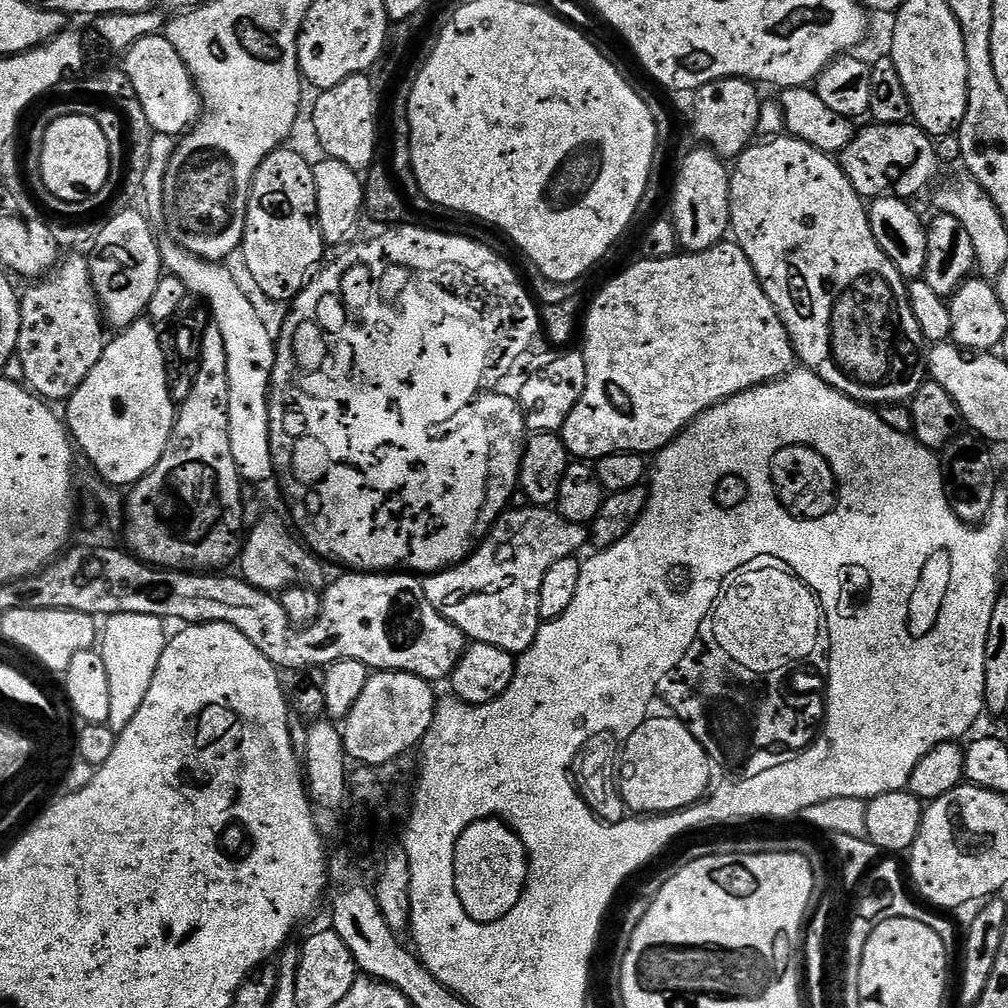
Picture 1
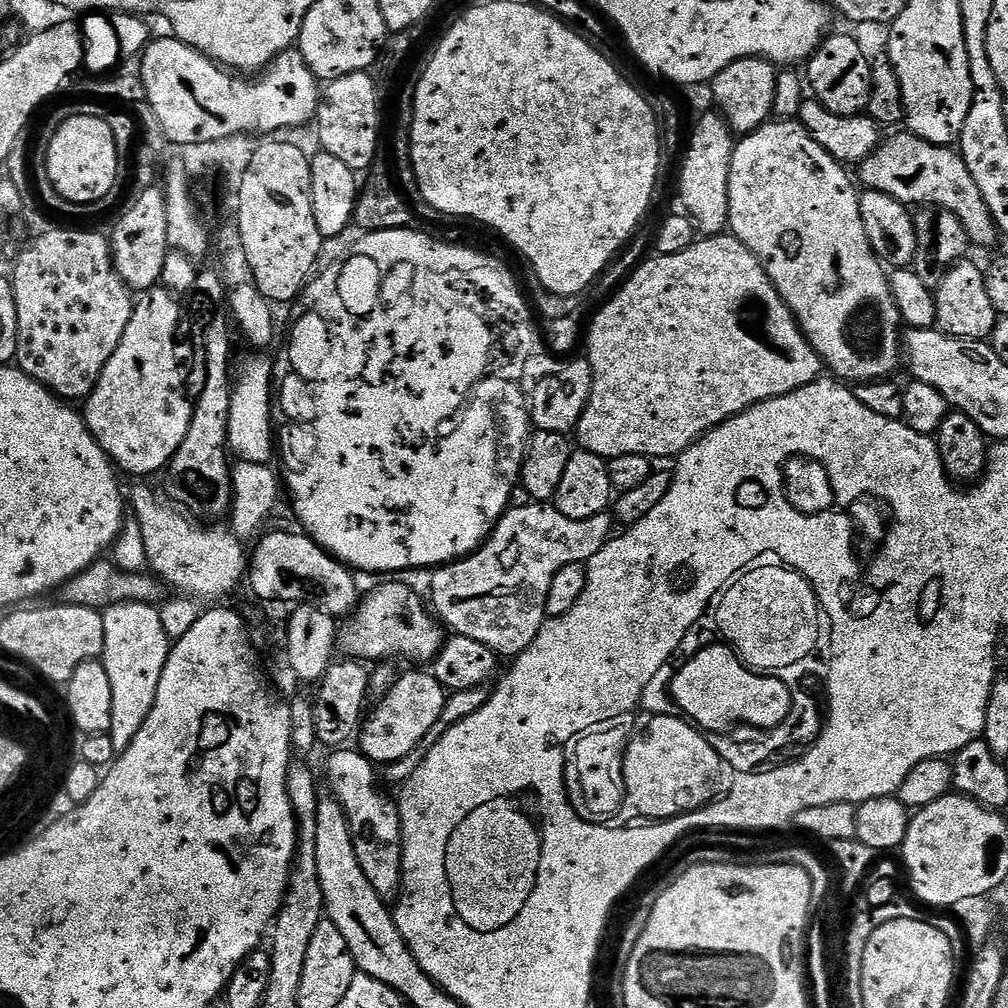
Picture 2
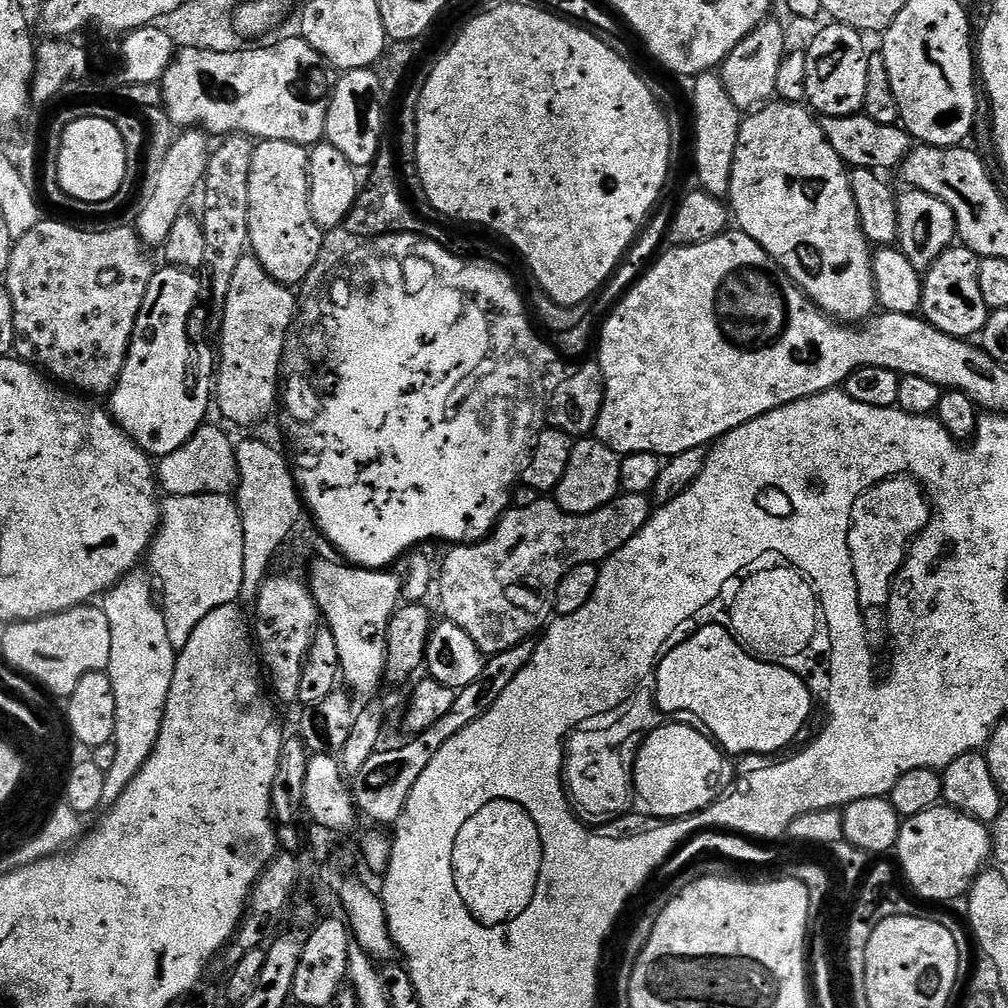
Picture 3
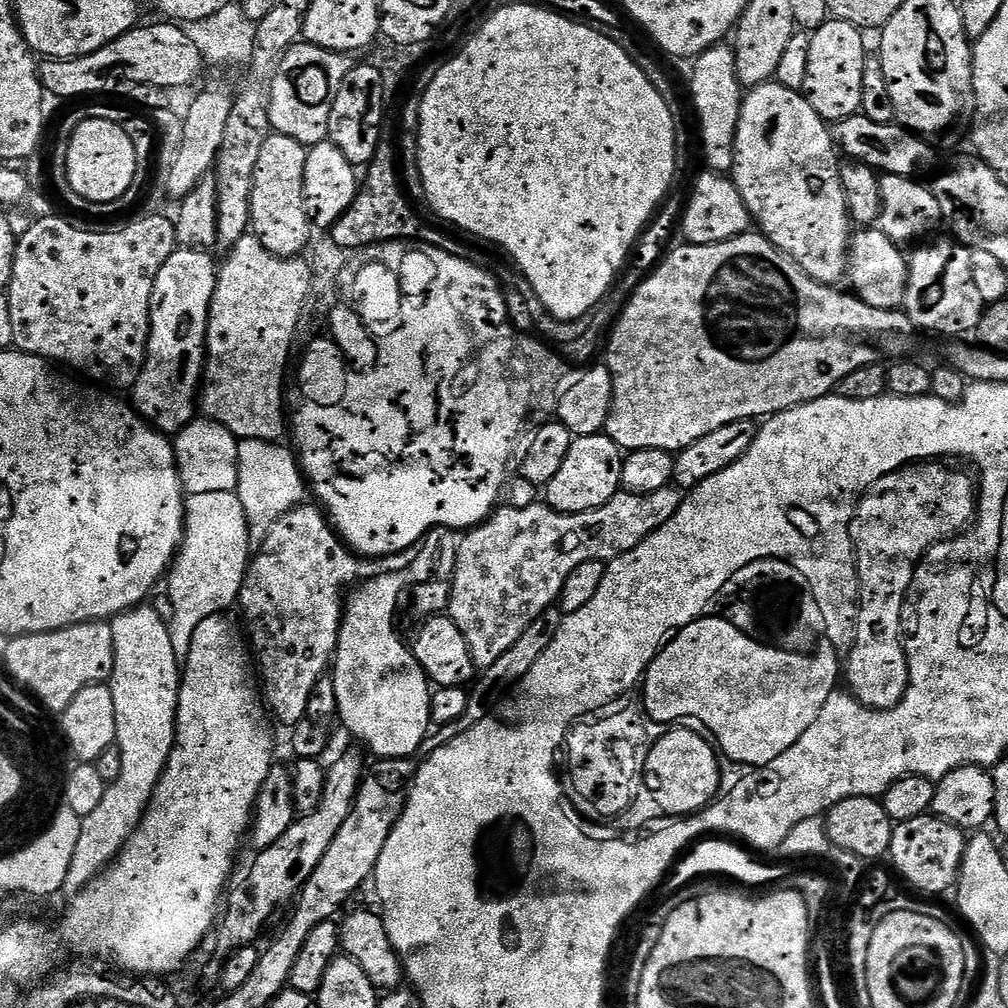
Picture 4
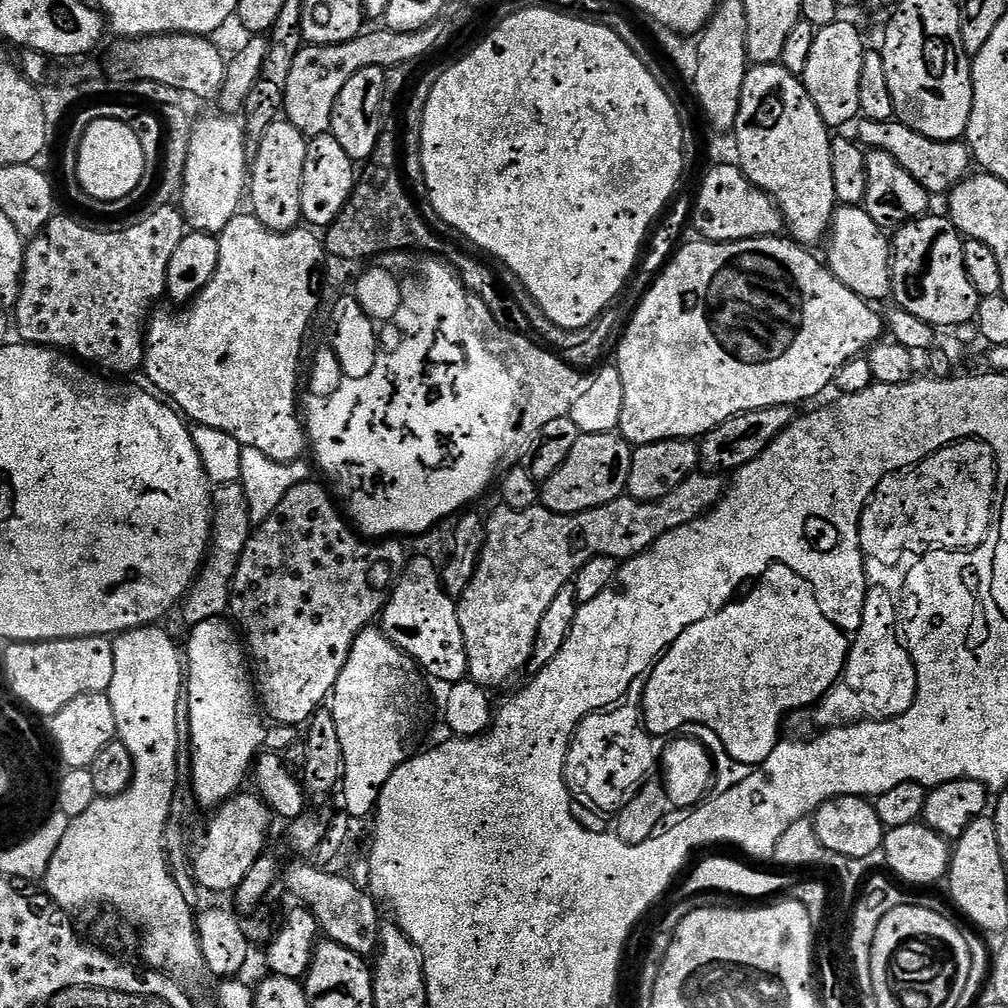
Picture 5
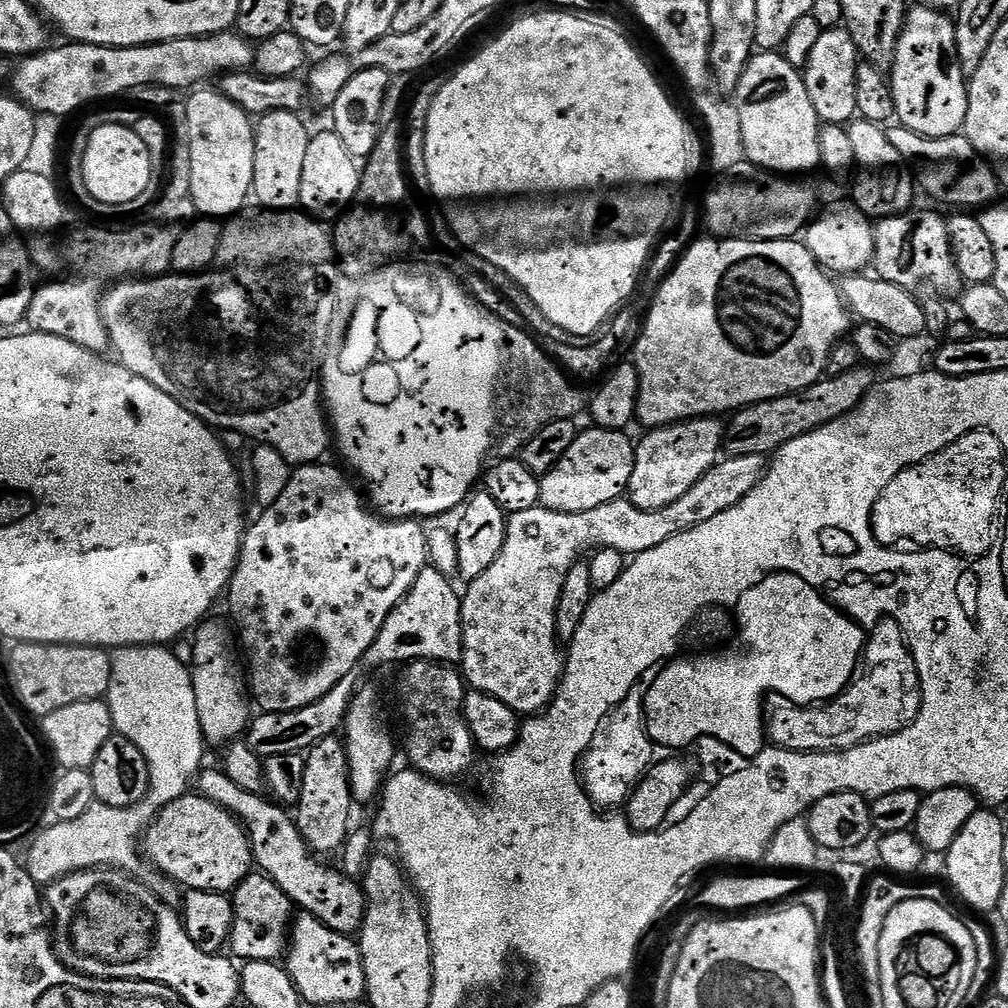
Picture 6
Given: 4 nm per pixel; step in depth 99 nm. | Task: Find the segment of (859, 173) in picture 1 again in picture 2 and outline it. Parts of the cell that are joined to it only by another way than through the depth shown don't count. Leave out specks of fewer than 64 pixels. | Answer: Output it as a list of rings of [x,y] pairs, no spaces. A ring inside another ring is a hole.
[[[900,130],[897,136],[881,139],[880,144],[865,160],[860,161],[859,183],[865,189],[900,200],[909,206],[931,206],[945,208],[955,214],[962,222],[969,241],[980,248],[988,248],[998,240],[996,223],[992,220],[986,202],[982,202],[982,193],[966,170],[966,162],[959,151],[952,146],[931,144],[918,138],[912,132]]]

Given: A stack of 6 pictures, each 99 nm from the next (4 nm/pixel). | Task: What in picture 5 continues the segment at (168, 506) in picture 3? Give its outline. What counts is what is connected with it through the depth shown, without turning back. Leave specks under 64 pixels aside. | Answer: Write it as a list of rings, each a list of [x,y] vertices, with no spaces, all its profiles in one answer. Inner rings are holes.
[[[241,483],[229,484],[217,489],[214,494],[215,508],[213,509],[212,539],[209,554],[204,567],[201,568],[195,584],[189,591],[182,604],[187,625],[197,624],[217,619],[227,613],[231,584],[237,572],[242,550],[252,533],[252,525],[246,507],[245,494]]]

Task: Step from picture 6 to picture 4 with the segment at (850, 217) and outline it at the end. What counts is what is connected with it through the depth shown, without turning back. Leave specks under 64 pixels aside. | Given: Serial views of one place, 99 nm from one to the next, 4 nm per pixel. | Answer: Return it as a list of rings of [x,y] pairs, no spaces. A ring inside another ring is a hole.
[[[879,226],[865,227],[853,235],[848,250],[846,280],[852,283],[851,291],[859,300],[866,302],[866,306],[894,312],[903,305],[908,285],[909,257],[900,252],[903,252],[901,245],[890,242]]]

